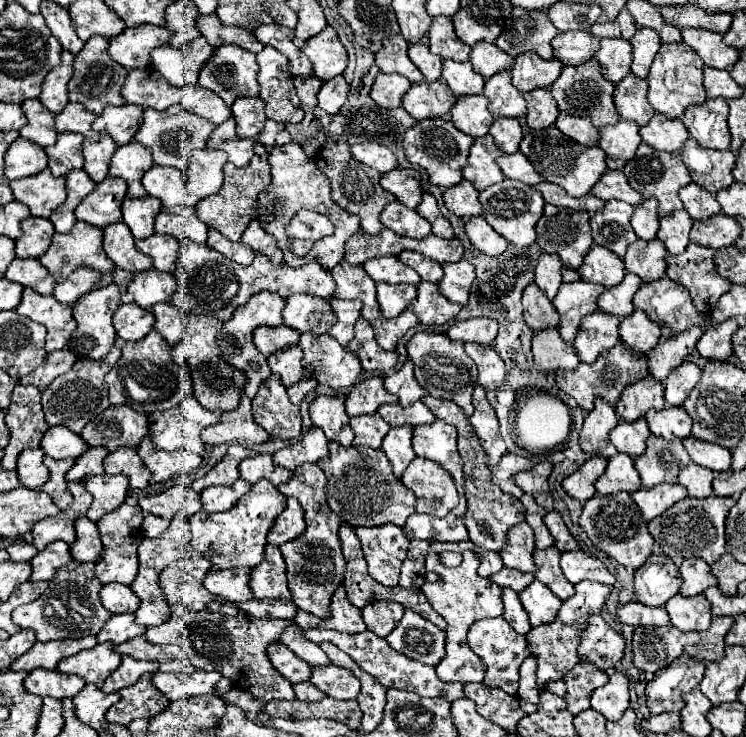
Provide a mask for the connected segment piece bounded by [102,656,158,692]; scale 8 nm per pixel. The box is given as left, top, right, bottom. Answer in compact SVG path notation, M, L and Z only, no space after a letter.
M122 656L120 666L106 678L102 690L104 692L118 692L124 686L132 686L134 682L138 682L138 678L146 672L158 672L158 664L156 662L138 662L130 656Z

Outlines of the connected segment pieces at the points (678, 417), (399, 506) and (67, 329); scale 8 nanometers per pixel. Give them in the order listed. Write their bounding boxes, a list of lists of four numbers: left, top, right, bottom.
[[646,406,692,440],[318,442,414,526],[16,288,76,352]]

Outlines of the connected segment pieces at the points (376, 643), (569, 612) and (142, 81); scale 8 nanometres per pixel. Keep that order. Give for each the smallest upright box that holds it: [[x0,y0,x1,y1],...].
[[304,628,464,702],[528,580,612,690],[122,66,182,110]]

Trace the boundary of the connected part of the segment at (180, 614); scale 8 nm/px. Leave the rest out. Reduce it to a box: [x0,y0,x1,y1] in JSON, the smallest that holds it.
[146,606,294,702]

